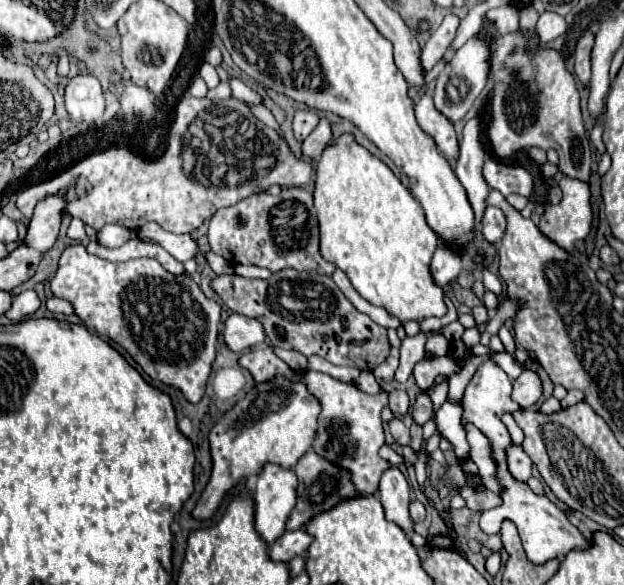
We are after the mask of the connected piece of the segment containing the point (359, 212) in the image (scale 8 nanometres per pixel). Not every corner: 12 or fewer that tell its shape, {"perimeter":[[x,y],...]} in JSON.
{"perimeter":[[342,133],[314,181],[322,257],[402,323],[444,315],[438,239]]}

